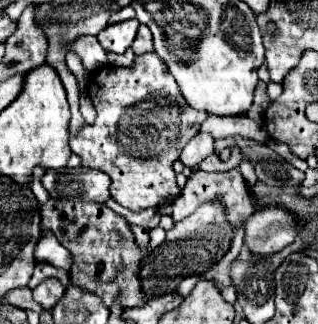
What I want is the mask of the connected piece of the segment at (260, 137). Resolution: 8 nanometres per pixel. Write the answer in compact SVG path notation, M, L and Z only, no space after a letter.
M209 115L203 121L201 131L213 135L215 139L229 137L229 135L243 135L243 137L255 139L259 143L265 143L269 139L267 131L261 129L261 123L249 119L247 115L243 115L243 117L215 117L215 115Z

